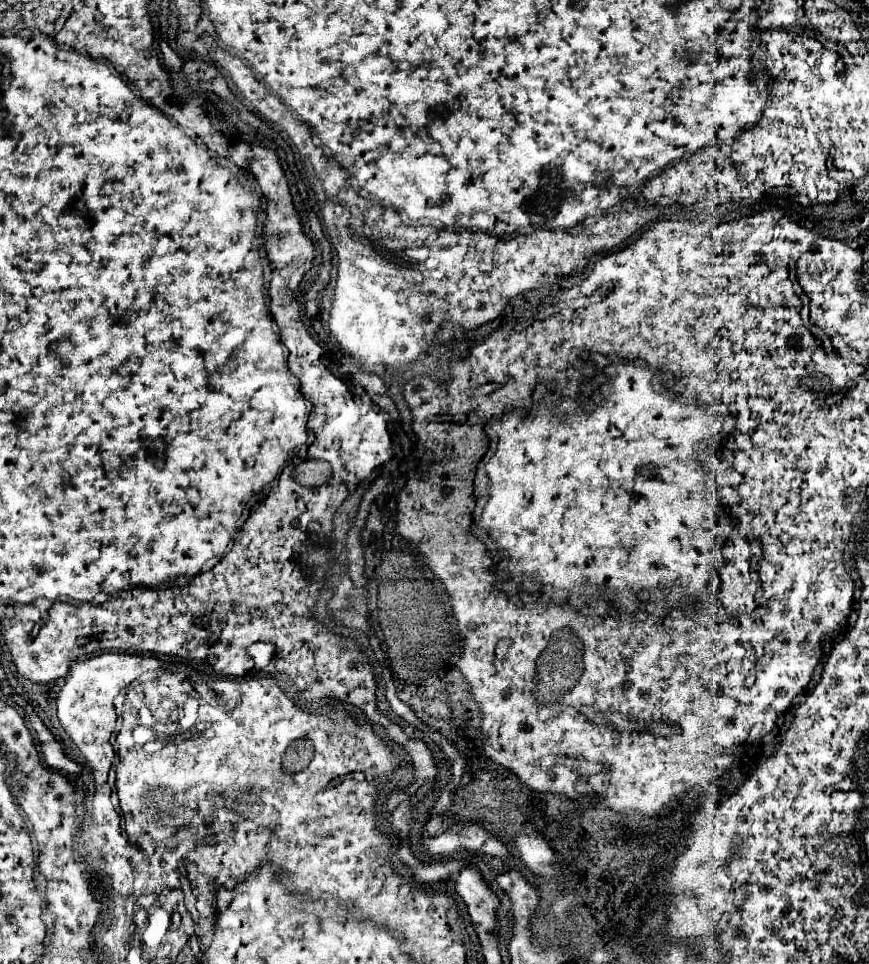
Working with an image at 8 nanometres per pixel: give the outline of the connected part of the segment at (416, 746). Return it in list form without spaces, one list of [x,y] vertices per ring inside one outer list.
[[[409,738],[405,741],[404,747],[411,757],[417,781],[434,780],[438,774],[438,769],[427,746],[421,740]]]

